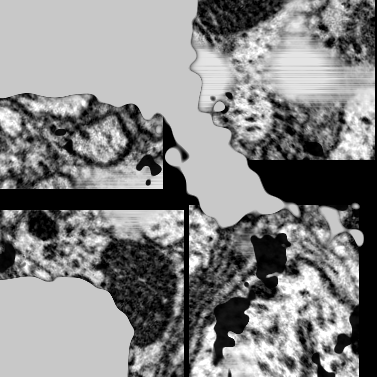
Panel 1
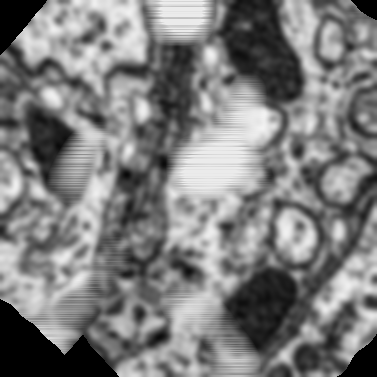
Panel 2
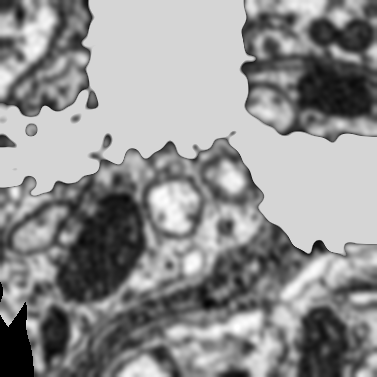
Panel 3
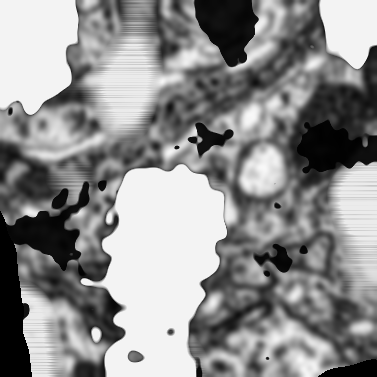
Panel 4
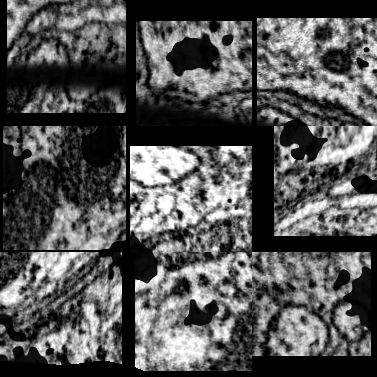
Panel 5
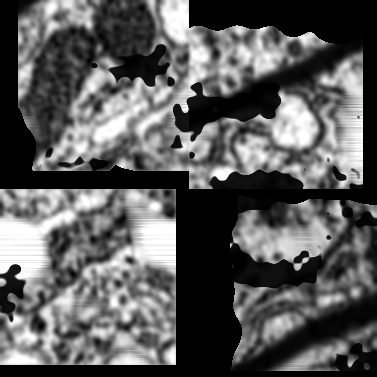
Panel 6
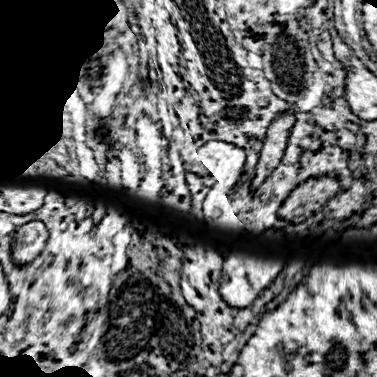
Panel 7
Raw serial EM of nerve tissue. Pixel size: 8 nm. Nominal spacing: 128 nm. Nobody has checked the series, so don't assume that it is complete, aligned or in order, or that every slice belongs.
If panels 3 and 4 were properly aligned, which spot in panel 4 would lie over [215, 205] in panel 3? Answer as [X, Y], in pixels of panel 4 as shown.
[228, 175]

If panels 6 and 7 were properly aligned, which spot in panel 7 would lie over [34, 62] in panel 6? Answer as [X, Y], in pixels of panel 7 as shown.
[222, 20]

